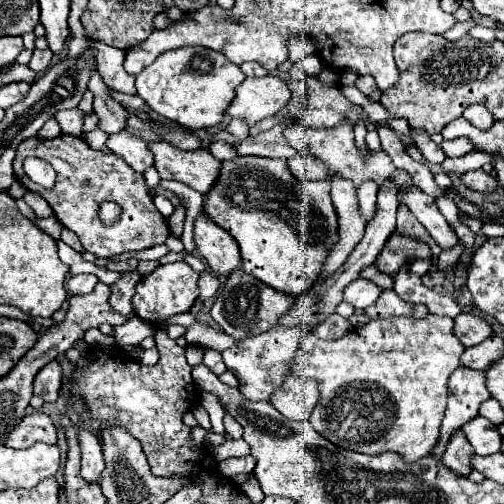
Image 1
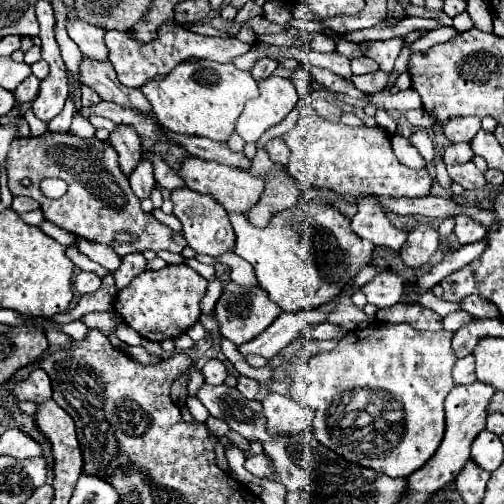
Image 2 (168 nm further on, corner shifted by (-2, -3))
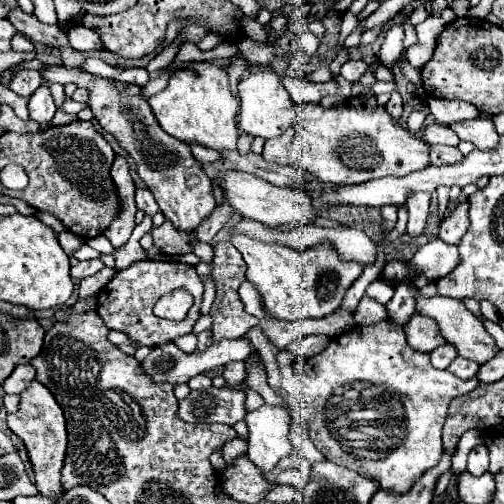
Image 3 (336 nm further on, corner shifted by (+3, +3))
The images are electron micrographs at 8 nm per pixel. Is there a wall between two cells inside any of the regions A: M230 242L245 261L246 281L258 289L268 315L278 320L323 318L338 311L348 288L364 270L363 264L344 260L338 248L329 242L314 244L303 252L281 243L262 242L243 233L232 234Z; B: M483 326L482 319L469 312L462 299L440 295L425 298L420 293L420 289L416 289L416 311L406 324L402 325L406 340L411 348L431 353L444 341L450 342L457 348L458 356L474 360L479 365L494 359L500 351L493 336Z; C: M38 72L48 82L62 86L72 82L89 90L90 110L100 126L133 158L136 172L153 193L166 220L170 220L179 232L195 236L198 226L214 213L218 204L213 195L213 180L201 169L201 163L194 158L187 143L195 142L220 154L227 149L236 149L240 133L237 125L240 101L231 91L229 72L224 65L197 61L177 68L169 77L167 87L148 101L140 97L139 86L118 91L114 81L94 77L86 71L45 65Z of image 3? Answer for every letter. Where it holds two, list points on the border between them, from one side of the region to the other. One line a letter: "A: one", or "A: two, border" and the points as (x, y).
A: one
B: two, border (416, 311), (429, 315), (437, 323), (444, 340)
C: two, border (148, 101), (150, 110), (159, 125), (168, 134), (186, 143)

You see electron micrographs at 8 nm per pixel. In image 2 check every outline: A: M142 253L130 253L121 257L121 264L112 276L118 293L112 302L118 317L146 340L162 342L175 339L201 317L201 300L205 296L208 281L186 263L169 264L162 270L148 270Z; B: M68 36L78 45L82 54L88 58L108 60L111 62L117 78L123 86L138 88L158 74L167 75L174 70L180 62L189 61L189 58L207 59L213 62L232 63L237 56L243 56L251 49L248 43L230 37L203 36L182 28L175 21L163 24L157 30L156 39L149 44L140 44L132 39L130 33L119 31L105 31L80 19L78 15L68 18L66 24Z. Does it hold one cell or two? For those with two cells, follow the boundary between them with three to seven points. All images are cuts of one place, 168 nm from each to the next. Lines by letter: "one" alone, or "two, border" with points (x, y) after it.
A: two, border (146, 269), (138, 273), (118, 291)
B: two, border (105, 31), (103, 41), (107, 48), (108, 59)

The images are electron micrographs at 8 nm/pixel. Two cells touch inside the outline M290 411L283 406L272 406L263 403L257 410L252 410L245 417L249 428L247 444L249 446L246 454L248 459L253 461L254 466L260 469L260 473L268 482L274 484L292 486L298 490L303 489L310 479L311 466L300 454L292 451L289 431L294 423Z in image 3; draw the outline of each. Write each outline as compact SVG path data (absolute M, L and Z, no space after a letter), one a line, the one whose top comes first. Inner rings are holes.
M263 403L245 417L249 428L246 454L260 471L275 468L279 460L292 452L289 431L294 421L289 413L283 406Z
M293 451L279 460L275 468L268 472L260 471L268 482L274 484L292 486L298 490L303 489L310 479L311 466L300 454Z

